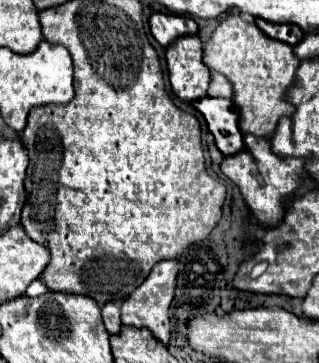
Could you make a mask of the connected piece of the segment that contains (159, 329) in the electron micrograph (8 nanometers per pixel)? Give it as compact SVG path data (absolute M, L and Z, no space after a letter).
M162 260L156 262L150 276L142 286L138 286L120 306L122 310L122 324L126 326L136 326L136 328L148 328L152 336L158 342L164 342L168 346L170 342L170 304L174 300L174 290L176 290L176 278L178 278L178 260Z

